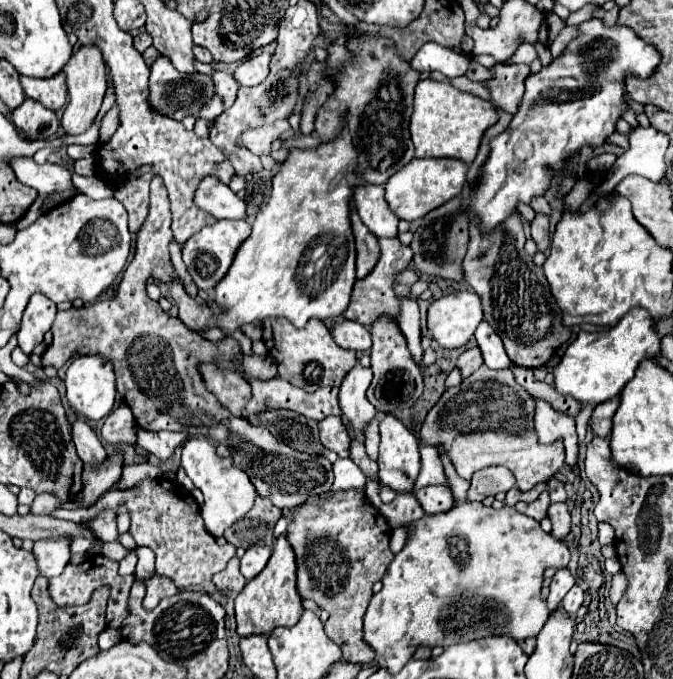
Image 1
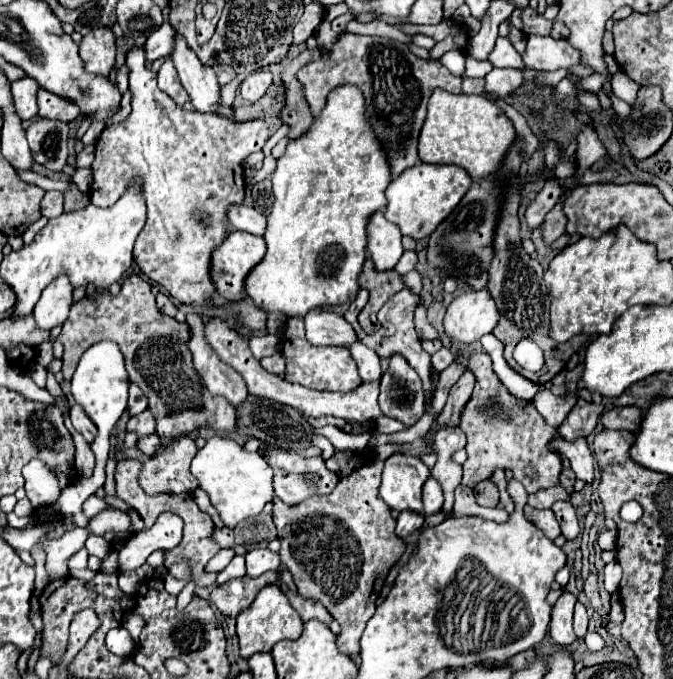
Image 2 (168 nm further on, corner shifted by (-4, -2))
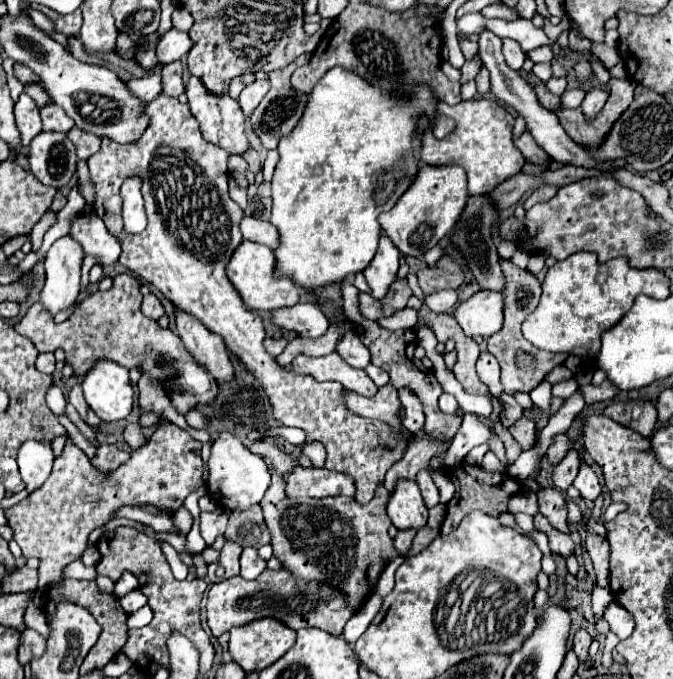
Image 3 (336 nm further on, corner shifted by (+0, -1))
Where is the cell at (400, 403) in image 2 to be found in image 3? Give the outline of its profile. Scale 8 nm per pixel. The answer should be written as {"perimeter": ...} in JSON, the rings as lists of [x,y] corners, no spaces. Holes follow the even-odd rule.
{"perimeter":[[[398,388],[398,398],[402,404],[402,410],[400,410],[402,426],[410,432],[418,432],[424,426],[422,404],[418,402],[418,398],[414,398],[414,392],[408,388]]]}

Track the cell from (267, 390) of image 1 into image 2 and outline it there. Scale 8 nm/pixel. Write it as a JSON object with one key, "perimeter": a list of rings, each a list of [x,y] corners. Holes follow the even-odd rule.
{"perimeter":[[[214,317],[208,325],[206,325],[206,341],[212,345],[212,349],[218,353],[218,357],[228,363],[230,367],[234,367],[246,381],[248,391],[252,395],[264,397],[264,399],[272,399],[284,405],[290,405],[298,411],[302,411],[304,415],[312,415],[312,417],[322,417],[322,415],[332,415],[332,417],[340,417],[346,421],[366,421],[366,419],[378,419],[382,415],[380,407],[378,407],[378,383],[364,383],[362,387],[358,387],[356,391],[350,393],[330,393],[330,391],[312,391],[306,389],[302,385],[294,385],[288,383],[286,379],[282,379],[280,375],[272,375],[268,373],[258,359],[254,359],[248,341],[234,329],[230,329],[230,325],[226,321],[222,321],[220,317]]]}

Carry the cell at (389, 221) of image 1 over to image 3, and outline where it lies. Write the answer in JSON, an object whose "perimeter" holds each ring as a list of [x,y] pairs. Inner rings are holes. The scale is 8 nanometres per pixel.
{"perimeter":[[[382,232],[378,242],[378,252],[372,262],[364,268],[364,276],[372,288],[374,298],[382,298],[398,272],[398,258],[400,250],[390,242],[390,238]]]}

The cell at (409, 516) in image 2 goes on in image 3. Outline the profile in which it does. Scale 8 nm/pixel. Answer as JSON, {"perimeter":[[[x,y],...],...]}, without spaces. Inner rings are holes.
{"perimeter":[[[398,530],[396,538],[394,538],[394,548],[396,548],[400,554],[406,554],[406,550],[410,548],[414,536],[416,536],[416,530]]]}

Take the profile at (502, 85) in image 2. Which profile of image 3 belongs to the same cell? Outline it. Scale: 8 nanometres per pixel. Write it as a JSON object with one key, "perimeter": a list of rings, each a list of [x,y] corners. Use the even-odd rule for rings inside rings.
{"perimeter":[[[482,30],[478,44],[480,44],[478,54],[480,54],[484,66],[490,70],[490,92],[492,92],[500,102],[512,106],[512,108],[526,120],[526,128],[530,130],[532,138],[536,140],[536,144],[540,144],[540,148],[542,148],[552,160],[558,160],[558,162],[564,162],[564,164],[574,164],[574,166],[600,168],[600,170],[610,170],[610,168],[612,168],[612,164],[608,164],[608,162],[594,162],[594,160],[584,152],[584,148],[578,146],[578,144],[566,134],[566,130],[562,128],[558,116],[556,116],[554,112],[546,110],[546,108],[538,102],[534,88],[522,78],[522,74],[520,74],[518,70],[512,70],[512,68],[506,64],[504,56],[502,56],[502,40],[500,40],[494,32]]]}

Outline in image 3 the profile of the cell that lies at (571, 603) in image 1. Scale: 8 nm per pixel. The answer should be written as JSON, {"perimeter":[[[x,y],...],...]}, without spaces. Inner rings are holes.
{"perimeter":[[[578,628],[574,632],[574,644],[572,644],[572,648],[574,648],[574,652],[578,654],[580,660],[588,658],[588,646],[590,646],[590,642],[592,642],[592,636],[584,628]]]}

